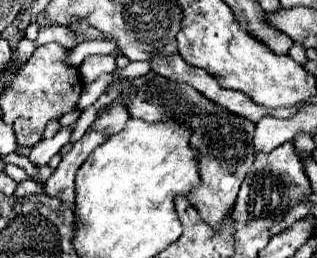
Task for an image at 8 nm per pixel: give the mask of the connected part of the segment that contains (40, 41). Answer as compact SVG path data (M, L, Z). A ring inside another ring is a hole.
M52 26L52 28L40 28L38 32L38 38L36 38L34 44L37 47L44 46L48 42L62 42L64 46L68 48L74 48L76 46L76 38L74 34L66 28L66 26Z

